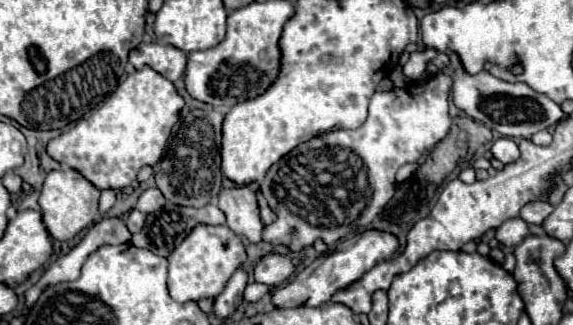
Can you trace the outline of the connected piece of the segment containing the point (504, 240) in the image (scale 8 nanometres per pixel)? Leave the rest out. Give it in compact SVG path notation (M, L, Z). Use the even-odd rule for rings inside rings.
M522 218L506 220L496 230L496 240L502 246L518 246L518 242L522 242L522 238L526 238L526 236L528 236L528 224L522 222Z

